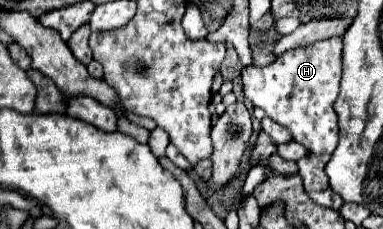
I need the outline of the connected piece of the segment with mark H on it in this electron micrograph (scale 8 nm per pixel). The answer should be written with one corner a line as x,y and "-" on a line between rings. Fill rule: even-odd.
333,38
333,40
313,42
309,46
301,46
295,50
287,50
281,56
277,56
277,60
265,68
257,68
257,66
243,68
241,78
243,78
245,98
249,98
255,106
263,108
269,118
273,118
275,122
285,126
293,134
293,140
303,144
305,148
309,148
313,154
331,154
337,146
337,140
339,140
337,114
333,110
333,104
335,104
337,94
339,94
341,52
343,52
343,40

